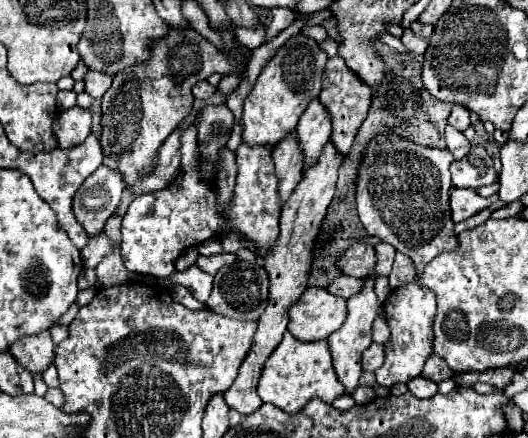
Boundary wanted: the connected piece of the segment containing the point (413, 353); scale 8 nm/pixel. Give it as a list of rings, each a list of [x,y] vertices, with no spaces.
[[[416,281],[394,289],[384,303],[386,323],[390,327],[390,341],[384,343],[384,363],[376,371],[378,385],[392,387],[396,383],[408,383],[410,379],[418,377],[424,369],[426,359],[432,355],[432,341],[434,341],[434,317],[436,317],[436,299],[432,293],[418,287]]]

